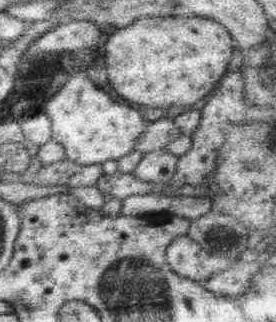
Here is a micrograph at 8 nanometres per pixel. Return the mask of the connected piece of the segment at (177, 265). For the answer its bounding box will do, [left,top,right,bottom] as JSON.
[165,235,236,283]

